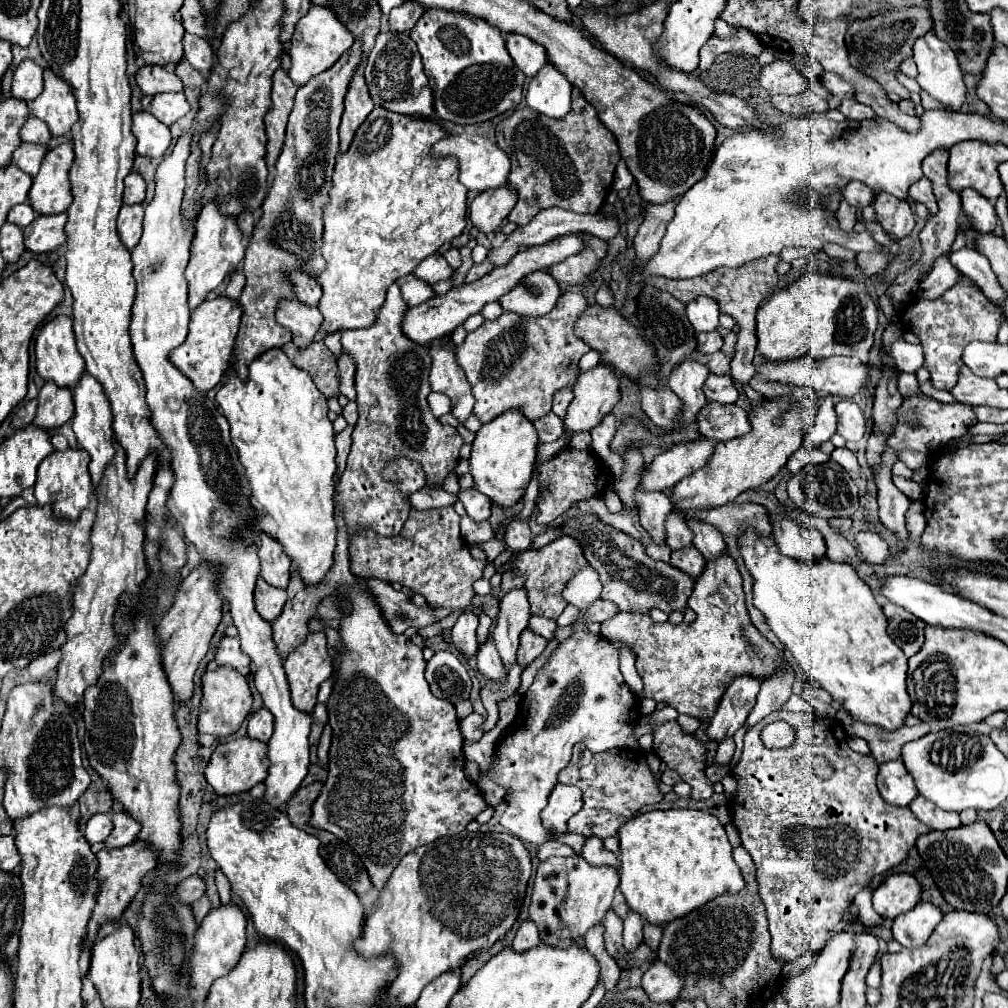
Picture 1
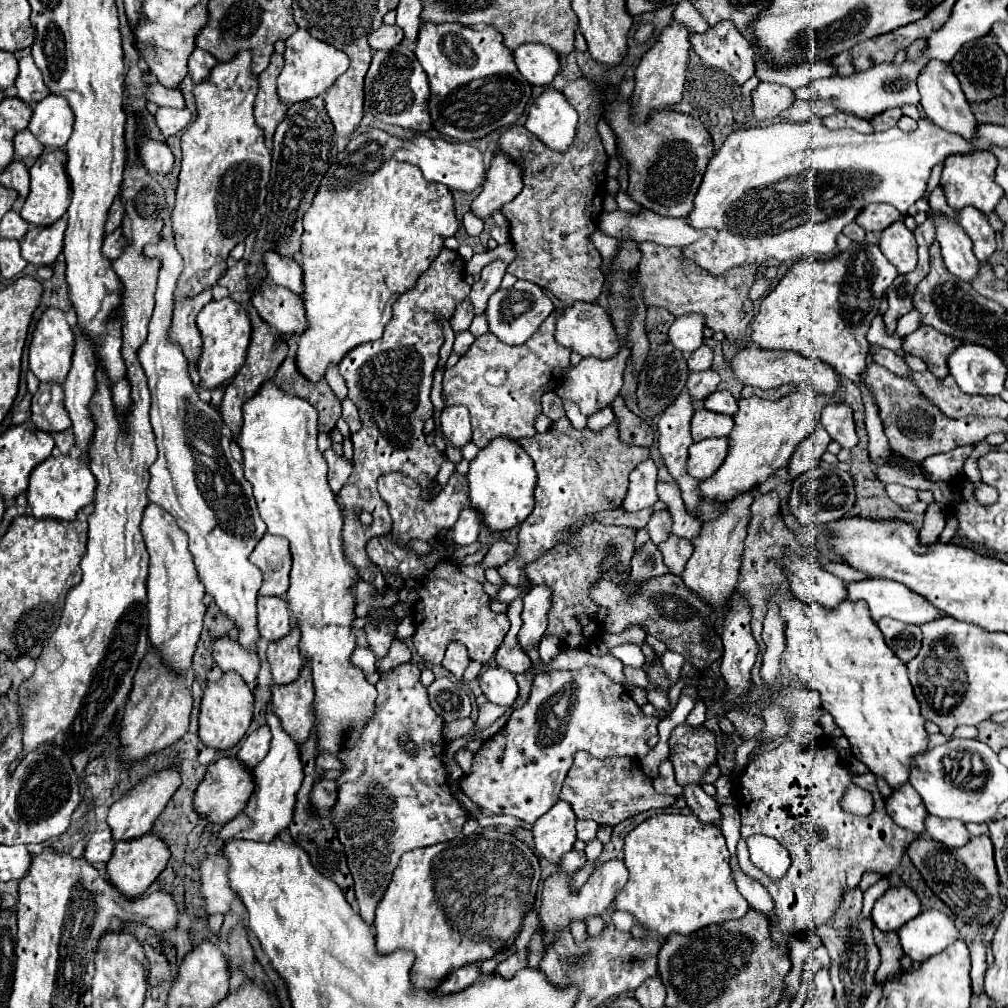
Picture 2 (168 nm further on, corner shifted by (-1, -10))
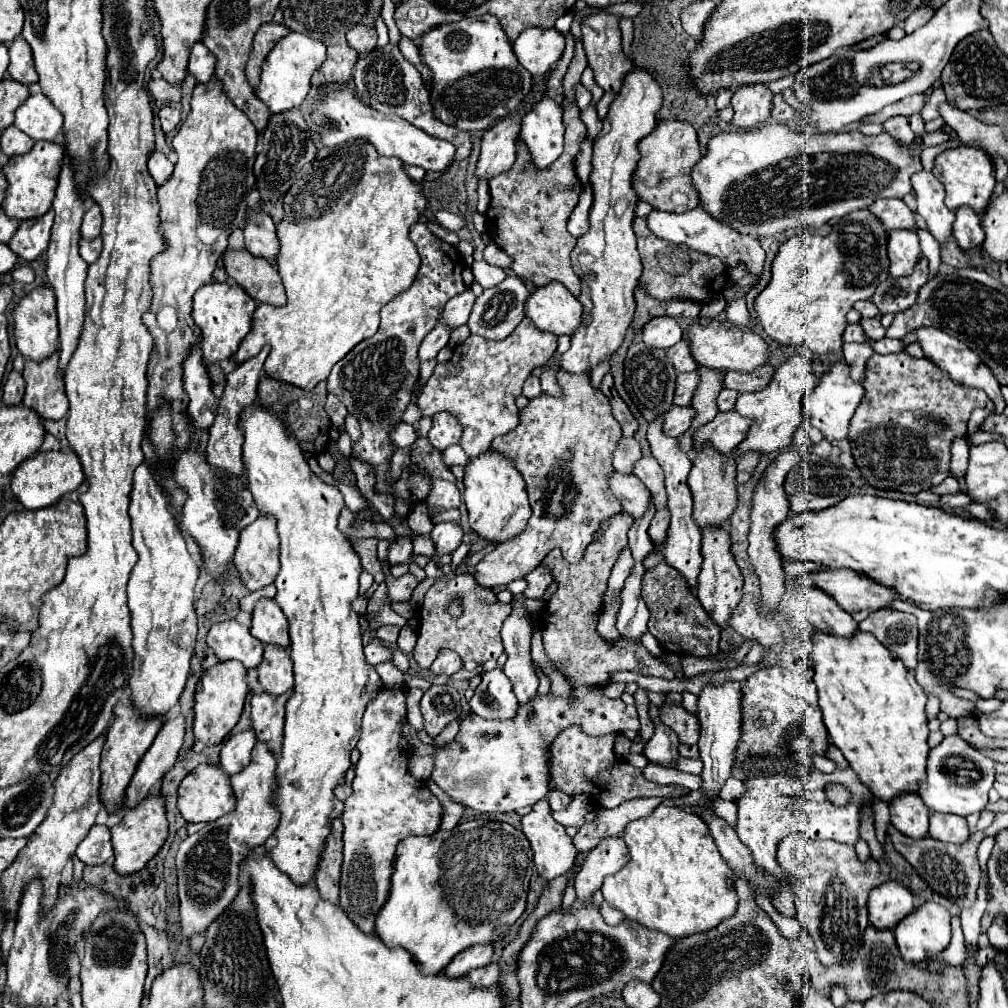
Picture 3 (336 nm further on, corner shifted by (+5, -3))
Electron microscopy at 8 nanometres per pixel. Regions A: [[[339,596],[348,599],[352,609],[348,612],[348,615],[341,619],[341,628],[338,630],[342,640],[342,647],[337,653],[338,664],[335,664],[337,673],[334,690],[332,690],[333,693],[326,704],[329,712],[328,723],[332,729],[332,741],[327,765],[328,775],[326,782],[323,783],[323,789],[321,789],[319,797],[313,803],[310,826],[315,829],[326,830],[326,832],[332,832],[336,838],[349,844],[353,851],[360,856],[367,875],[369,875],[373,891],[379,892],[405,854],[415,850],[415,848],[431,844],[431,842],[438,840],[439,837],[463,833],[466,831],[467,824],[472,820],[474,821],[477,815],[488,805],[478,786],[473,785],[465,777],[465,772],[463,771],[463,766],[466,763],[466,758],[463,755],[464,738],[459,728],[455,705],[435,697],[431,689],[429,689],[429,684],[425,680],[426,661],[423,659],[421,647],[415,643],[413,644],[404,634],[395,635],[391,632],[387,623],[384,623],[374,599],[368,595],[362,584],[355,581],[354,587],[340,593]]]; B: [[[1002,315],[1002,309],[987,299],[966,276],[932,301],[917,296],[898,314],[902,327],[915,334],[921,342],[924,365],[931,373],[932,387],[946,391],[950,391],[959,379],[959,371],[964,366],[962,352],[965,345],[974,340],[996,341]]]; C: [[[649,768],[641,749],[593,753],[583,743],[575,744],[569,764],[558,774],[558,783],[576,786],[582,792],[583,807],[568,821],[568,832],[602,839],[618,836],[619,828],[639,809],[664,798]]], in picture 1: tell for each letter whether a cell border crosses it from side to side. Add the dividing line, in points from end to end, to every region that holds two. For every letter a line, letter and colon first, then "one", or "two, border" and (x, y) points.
A: one
B: one
C: one

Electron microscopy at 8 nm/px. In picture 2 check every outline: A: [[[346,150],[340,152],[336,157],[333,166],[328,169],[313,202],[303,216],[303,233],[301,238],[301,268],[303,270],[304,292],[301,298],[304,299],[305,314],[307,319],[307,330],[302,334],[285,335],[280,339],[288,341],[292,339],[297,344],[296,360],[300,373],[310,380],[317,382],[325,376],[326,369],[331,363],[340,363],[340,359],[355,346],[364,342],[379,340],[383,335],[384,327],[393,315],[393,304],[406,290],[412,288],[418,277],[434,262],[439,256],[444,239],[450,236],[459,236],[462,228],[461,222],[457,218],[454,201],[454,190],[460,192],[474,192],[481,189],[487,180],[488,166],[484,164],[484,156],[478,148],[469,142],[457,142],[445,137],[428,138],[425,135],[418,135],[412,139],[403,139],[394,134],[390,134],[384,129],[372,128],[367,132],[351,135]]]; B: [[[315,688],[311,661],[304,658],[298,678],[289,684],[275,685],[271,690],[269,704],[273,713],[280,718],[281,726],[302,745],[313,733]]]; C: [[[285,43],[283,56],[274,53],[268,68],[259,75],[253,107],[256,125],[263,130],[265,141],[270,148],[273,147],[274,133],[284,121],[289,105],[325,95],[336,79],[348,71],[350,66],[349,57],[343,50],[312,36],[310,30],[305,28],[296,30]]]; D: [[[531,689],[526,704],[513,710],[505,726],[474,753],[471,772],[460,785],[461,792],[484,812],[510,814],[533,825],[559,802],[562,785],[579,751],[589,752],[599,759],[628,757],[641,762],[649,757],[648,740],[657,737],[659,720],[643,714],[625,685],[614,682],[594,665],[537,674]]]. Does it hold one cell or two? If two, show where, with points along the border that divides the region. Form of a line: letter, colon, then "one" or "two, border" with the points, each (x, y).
A: two, border (405, 139), (394, 154), (395, 157), (415, 165), (428, 181), (445, 184), (452, 191)
B: one
C: two, border (283, 56), (283, 67), (276, 79), (276, 93), (288, 105)
D: one

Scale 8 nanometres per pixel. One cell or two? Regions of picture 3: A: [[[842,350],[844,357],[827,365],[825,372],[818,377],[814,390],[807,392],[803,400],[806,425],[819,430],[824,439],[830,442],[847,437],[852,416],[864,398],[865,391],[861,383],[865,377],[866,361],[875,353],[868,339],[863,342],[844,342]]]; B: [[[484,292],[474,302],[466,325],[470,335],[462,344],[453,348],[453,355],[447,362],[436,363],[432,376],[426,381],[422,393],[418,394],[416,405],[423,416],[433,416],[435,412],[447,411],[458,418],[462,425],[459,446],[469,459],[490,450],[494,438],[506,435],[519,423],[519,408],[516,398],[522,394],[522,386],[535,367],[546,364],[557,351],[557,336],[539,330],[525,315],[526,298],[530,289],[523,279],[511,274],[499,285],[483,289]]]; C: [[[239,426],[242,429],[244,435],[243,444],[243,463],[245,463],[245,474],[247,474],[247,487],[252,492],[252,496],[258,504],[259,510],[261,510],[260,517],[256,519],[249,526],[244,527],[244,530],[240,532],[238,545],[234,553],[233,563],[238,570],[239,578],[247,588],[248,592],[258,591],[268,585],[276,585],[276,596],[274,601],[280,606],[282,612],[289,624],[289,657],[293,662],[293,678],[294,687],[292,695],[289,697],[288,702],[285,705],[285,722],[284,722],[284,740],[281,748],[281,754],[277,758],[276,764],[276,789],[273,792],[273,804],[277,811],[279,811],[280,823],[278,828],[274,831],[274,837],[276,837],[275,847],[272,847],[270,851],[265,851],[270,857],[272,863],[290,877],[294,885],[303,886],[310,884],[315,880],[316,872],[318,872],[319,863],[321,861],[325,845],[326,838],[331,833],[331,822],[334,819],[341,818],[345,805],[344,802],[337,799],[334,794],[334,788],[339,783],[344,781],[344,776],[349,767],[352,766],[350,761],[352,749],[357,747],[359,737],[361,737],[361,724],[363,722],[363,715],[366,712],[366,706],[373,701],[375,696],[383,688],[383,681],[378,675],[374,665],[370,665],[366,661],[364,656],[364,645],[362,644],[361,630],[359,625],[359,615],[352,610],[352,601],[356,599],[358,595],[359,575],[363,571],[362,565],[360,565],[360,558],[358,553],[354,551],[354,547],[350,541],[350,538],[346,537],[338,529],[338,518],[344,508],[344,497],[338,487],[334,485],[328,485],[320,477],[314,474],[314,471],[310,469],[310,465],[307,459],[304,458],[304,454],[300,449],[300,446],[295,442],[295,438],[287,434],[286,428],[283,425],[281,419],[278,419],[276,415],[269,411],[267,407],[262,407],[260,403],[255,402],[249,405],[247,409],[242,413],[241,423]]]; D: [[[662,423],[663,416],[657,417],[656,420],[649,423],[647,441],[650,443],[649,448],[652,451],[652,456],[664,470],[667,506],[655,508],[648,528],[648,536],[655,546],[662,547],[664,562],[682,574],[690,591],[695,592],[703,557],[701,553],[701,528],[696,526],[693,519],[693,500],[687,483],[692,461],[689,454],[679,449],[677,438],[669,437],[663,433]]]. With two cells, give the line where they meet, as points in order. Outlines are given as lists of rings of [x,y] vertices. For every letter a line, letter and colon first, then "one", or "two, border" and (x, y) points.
A: two, border (842, 359), (849, 368), (850, 376), (860, 384)
B: two, border (525, 316), (500, 340), (486, 339), (479, 334), (471, 334)
C: two, border (262, 513), (270, 513), (274, 517), (275, 531), (278, 537), (279, 570), (273, 583)
D: two, border (667, 506), (670, 515), (662, 546)

